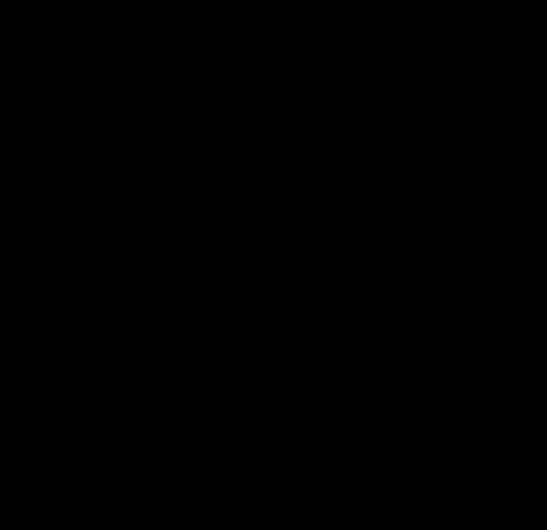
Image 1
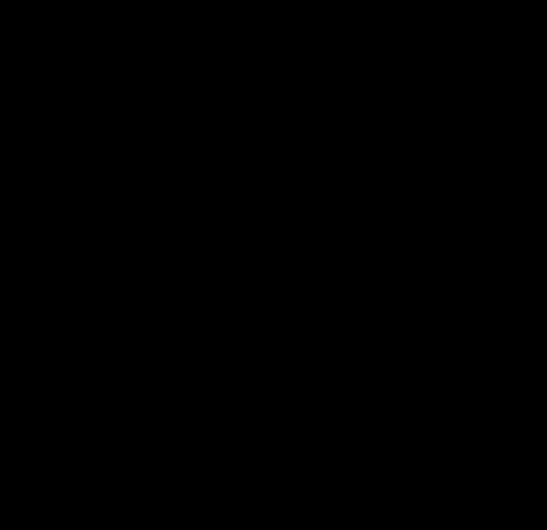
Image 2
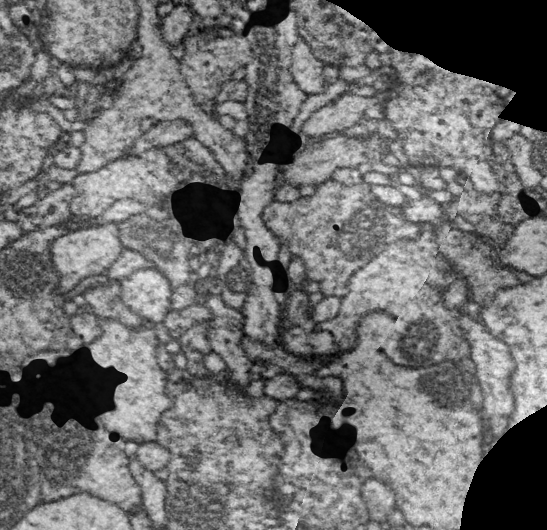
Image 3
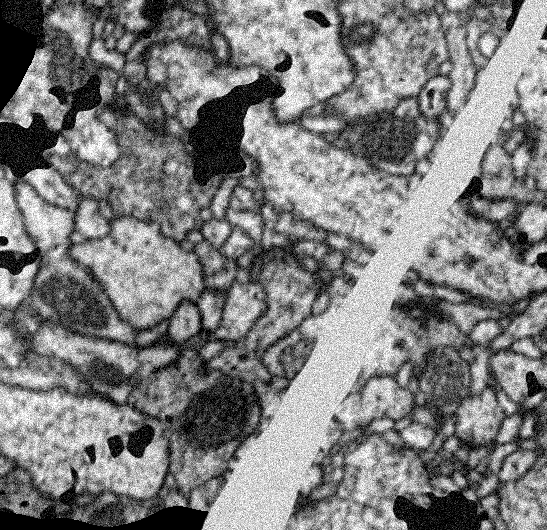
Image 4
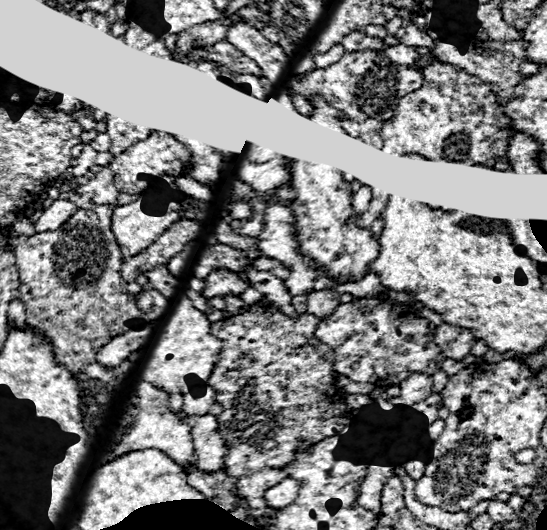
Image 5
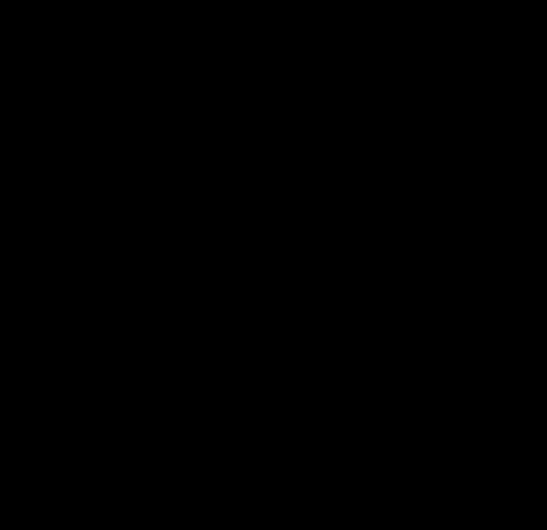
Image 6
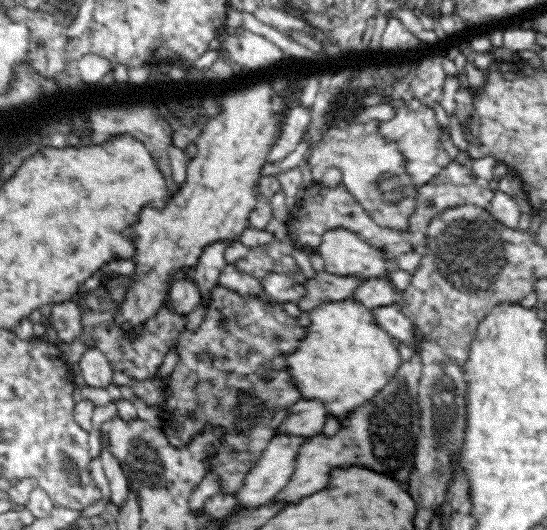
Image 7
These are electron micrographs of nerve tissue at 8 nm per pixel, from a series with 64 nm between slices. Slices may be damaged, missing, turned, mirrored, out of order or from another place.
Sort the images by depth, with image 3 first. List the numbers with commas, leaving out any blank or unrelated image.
3, 5, 7, 4

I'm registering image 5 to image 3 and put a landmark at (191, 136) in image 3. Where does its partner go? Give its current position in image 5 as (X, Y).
(221, 41)

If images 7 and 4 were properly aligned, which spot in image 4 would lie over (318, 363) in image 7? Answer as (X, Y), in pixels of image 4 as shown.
(150, 244)

